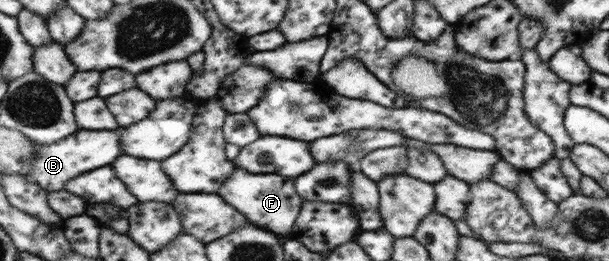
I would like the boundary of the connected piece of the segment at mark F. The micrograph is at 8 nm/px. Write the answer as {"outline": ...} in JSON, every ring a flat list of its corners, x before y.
{"outline":[[234,168,228,181,224,181,216,190,226,203,230,203,234,209,244,213,251,223,268,229,270,232,284,237,294,227,294,221,298,217,302,199,294,191,294,181,288,181,280,175,254,175,245,169]]}

